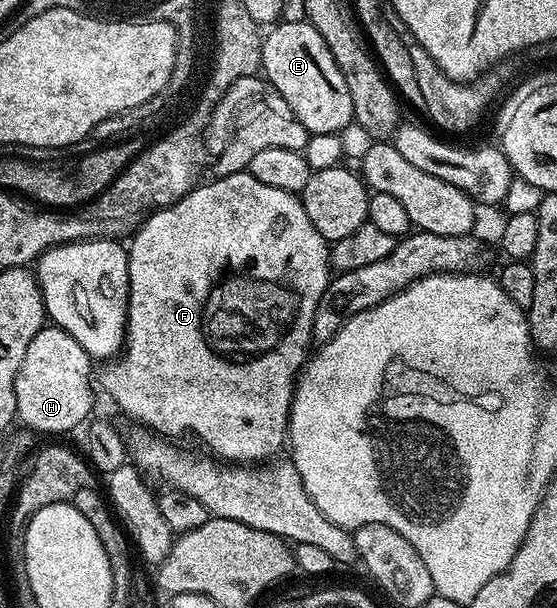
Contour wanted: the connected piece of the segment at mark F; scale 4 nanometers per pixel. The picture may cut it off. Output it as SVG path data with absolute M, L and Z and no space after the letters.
M247 171L211 180L197 184L181 201L149 212L132 245L127 246L128 322L124 332L124 347L119 356L105 364L108 366L101 373L99 370L98 385L129 417L129 422L159 433L165 439L180 439L176 437L193 433L209 449L205 450L221 462L264 463L275 458L279 454L276 452L286 445L288 416L292 414L292 390L309 356L308 345L313 344L314 311L318 311L318 299L322 299L328 290L329 280L334 273L330 264L330 245L322 235L318 235L318 227L310 223L310 215L306 215L297 194L287 193L278 187L266 187L266 183L254 179L254 175Z

